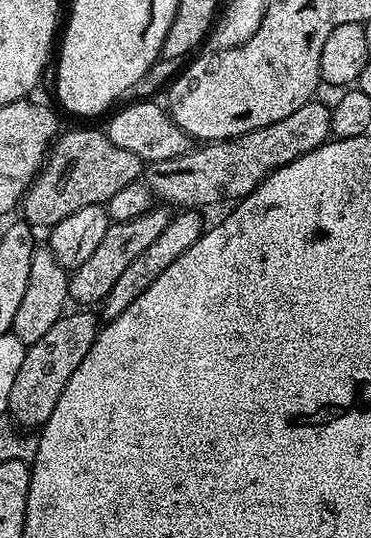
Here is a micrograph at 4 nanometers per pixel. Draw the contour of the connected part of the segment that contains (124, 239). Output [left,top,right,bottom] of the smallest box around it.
[69,204,171,308]

